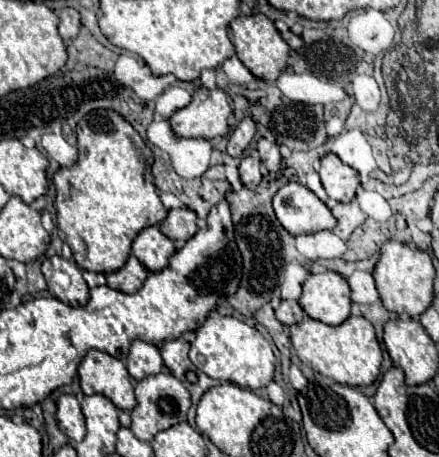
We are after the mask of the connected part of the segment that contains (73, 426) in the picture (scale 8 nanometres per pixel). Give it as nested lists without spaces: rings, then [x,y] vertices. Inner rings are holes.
[[[60,395],[58,397],[58,409],[56,409],[56,421],[58,427],[74,441],[82,441],[84,433],[86,433],[86,425],[84,425],[84,415],[80,409],[80,403],[74,395]]]

